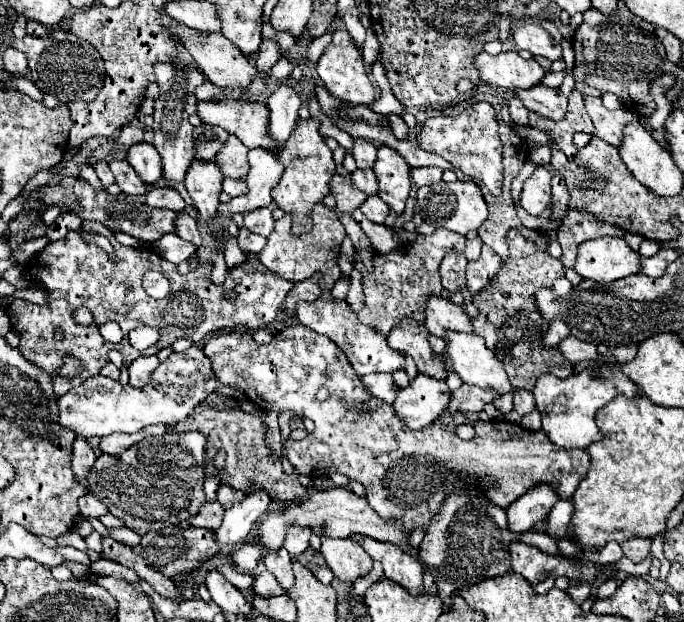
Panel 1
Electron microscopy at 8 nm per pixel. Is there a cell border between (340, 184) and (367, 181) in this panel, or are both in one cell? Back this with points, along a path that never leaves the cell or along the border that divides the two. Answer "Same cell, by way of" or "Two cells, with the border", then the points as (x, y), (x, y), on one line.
Two cells, with the border (352, 173), (351, 177), (353, 183), (355, 184), (355, 187), (363, 191), (363, 193), (366, 193), (368, 196)

